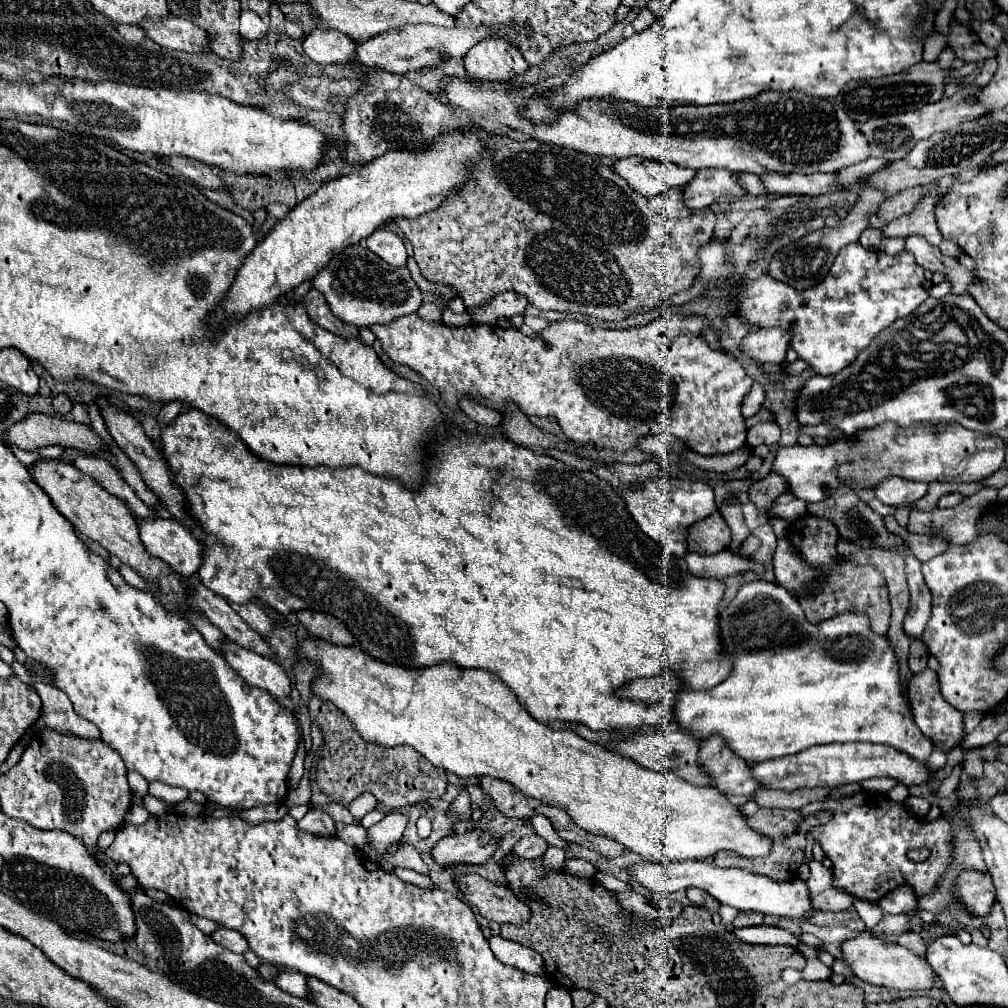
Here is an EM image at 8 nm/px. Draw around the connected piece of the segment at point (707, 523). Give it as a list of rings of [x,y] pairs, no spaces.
[[[705,518],[699,528],[689,528],[687,546],[689,552],[699,556],[713,556],[723,552],[731,542],[731,530],[723,518]]]

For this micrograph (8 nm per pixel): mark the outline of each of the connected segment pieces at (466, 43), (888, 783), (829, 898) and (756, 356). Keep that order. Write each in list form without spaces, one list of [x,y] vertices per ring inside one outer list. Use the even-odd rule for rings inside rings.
[[[405,26],[405,30],[389,30],[389,34],[375,34],[367,42],[359,44],[353,62],[365,66],[377,66],[393,74],[405,74],[409,70],[421,70],[425,66],[439,64],[441,54],[445,54],[447,58],[461,60],[469,48],[487,38],[491,36],[485,34],[485,30],[461,30],[459,26],[453,26],[449,30],[439,26]]]
[[[871,778],[861,782],[861,786],[869,792],[879,792],[879,794],[887,794],[889,790],[893,790],[897,786],[897,780],[893,778]]]
[[[809,862],[811,874],[807,878],[807,888],[811,892],[811,902],[817,910],[831,910],[841,912],[853,906],[853,896],[837,890],[833,886],[833,872],[827,870],[821,862]]]
[[[769,328],[769,330],[753,330],[741,340],[741,352],[757,364],[781,364],[785,360],[789,330]]]

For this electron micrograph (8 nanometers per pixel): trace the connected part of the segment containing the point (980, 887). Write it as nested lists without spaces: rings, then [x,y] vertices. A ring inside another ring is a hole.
[[[963,868],[963,872],[957,876],[951,894],[955,900],[959,900],[975,918],[985,918],[991,914],[991,908],[995,904],[995,886],[989,874]]]

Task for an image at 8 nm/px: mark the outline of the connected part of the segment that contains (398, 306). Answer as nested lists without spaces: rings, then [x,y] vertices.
[[[355,244],[345,248],[341,254],[335,254],[329,264],[311,280],[311,288],[325,296],[325,302],[337,318],[359,328],[371,324],[389,324],[395,318],[417,312],[421,306],[421,292],[409,276],[409,270],[405,266],[389,266],[365,244]]]

